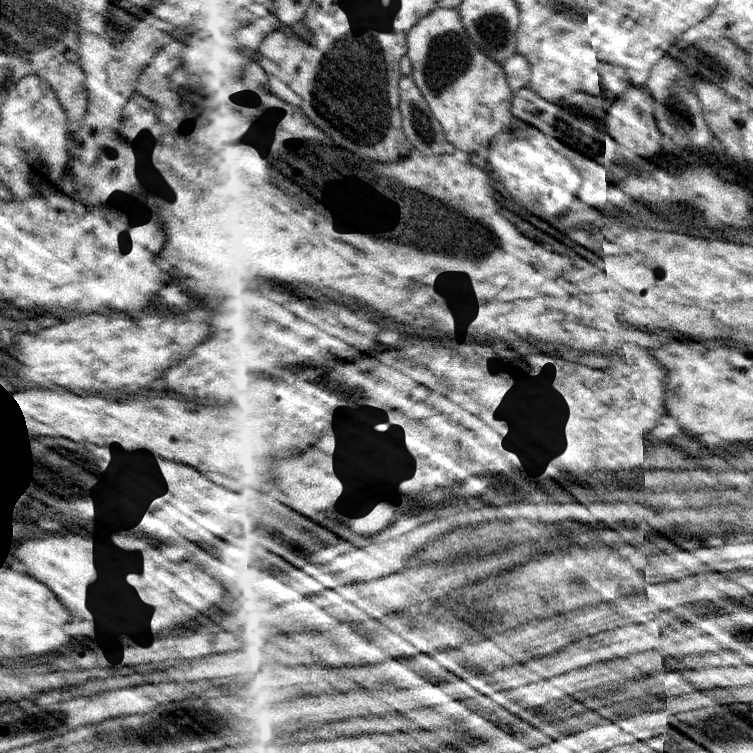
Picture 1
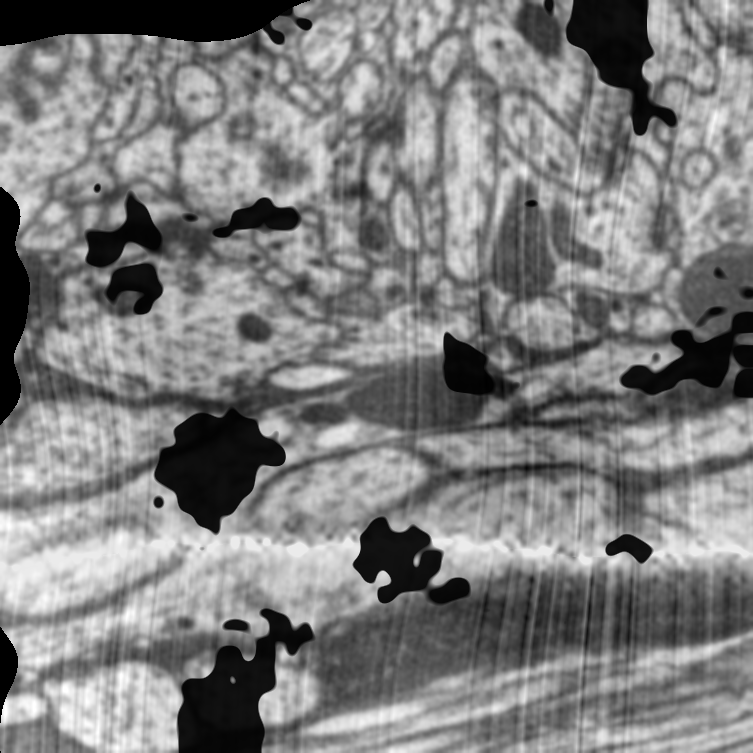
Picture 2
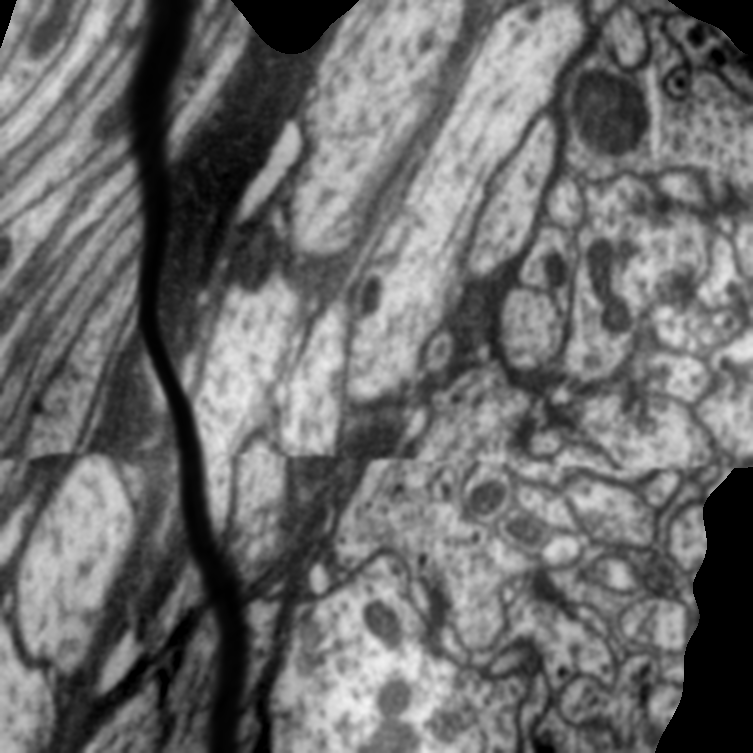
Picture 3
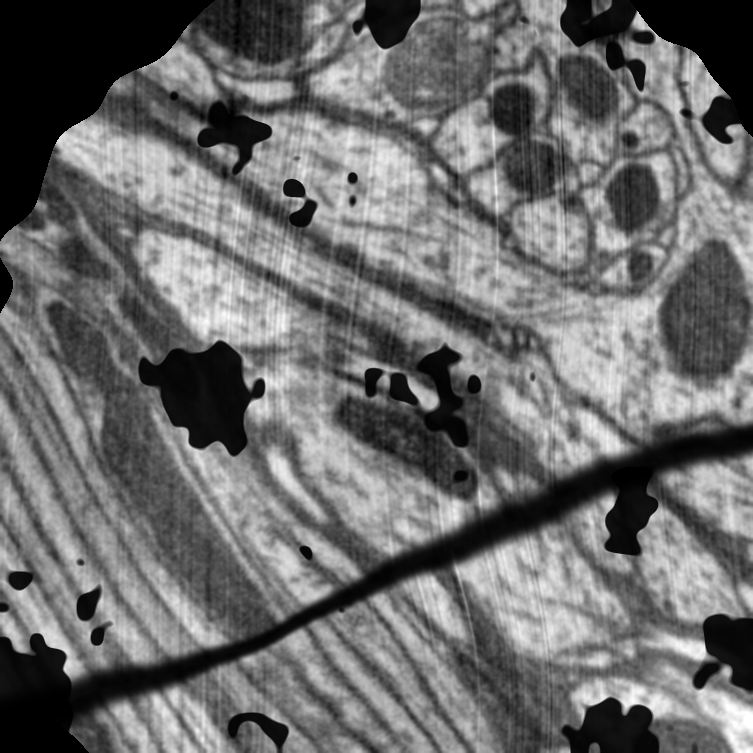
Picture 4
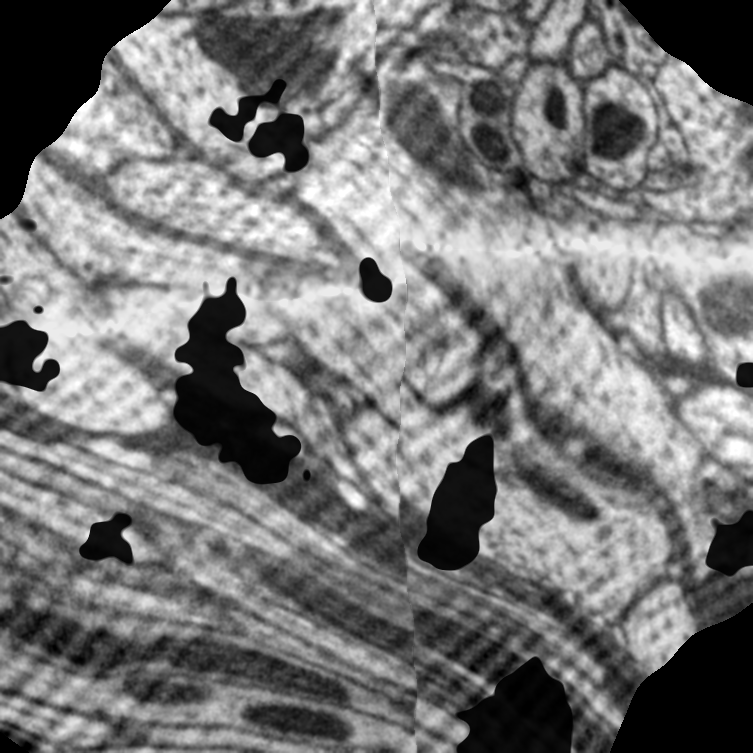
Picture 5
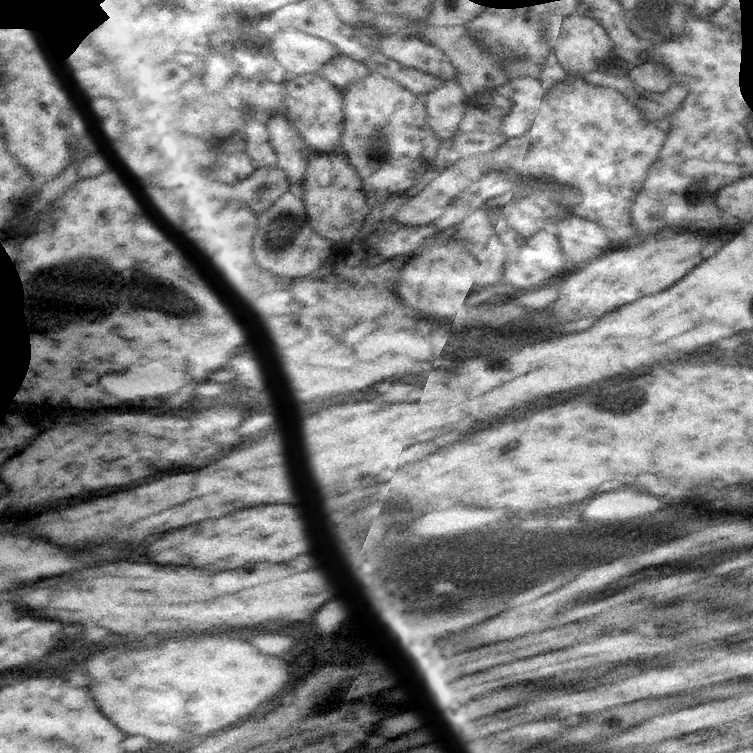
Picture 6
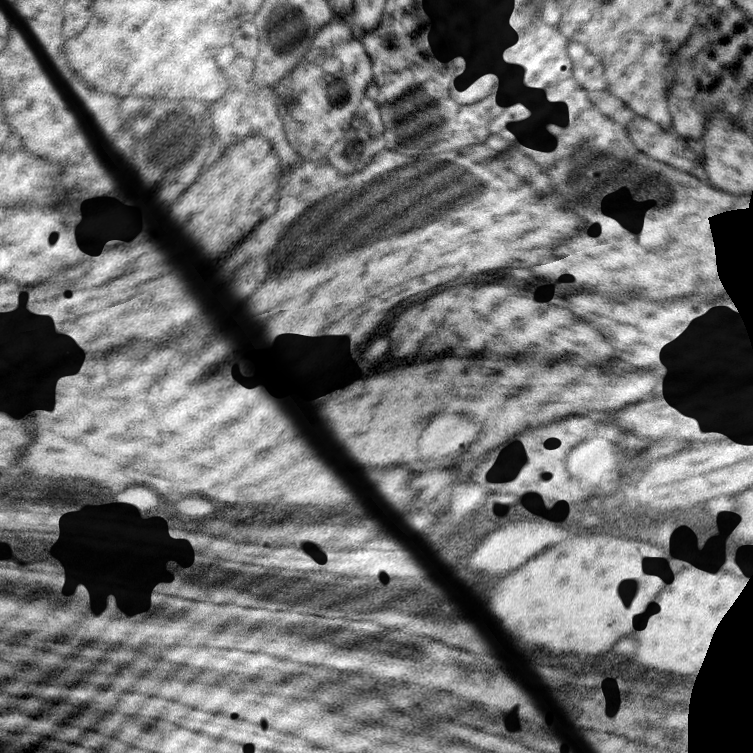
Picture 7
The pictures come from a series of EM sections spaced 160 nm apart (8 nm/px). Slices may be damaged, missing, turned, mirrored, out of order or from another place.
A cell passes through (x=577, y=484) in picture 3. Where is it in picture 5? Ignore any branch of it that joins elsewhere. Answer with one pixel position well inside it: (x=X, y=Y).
(x=591, y=53)

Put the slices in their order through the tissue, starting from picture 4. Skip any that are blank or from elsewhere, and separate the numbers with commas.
4, 1, 7, 5, 6, 3, 2

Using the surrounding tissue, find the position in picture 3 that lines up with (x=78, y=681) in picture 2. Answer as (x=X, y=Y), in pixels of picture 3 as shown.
(x=6, y=748)

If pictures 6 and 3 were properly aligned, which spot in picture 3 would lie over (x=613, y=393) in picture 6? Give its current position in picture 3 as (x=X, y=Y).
(x=415, y=162)

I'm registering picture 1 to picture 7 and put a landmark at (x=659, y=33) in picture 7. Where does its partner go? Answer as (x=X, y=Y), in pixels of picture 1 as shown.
(x=88, y=30)

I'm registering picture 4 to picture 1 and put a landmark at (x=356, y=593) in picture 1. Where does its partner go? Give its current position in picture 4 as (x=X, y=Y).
(x=374, y=665)

